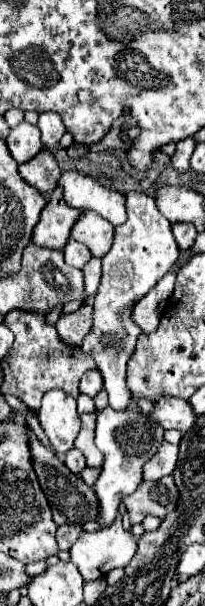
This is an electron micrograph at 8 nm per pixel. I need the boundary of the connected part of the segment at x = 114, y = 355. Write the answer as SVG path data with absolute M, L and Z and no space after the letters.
M144 192L126 194L128 220L116 228L114 244L110 252L102 258L102 280L98 292L92 300L94 322L86 334L82 348L88 352L104 378L104 388L108 393L108 403L114 410L124 410L130 402L130 392L126 386L126 364L136 348L140 326L132 320L132 310L138 300L142 300L174 266L178 260L178 244L172 236L172 226L160 214L156 200Z

